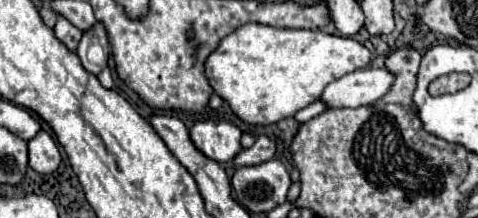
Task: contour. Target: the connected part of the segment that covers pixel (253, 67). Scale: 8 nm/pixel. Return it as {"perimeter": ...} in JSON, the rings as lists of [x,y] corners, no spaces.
{"perimeter":[[[249,22],[223,38],[207,60],[207,78],[231,110],[247,124],[273,124],[319,100],[325,86],[341,76],[369,66],[371,52],[365,44],[323,34],[321,30],[273,28]]]}

